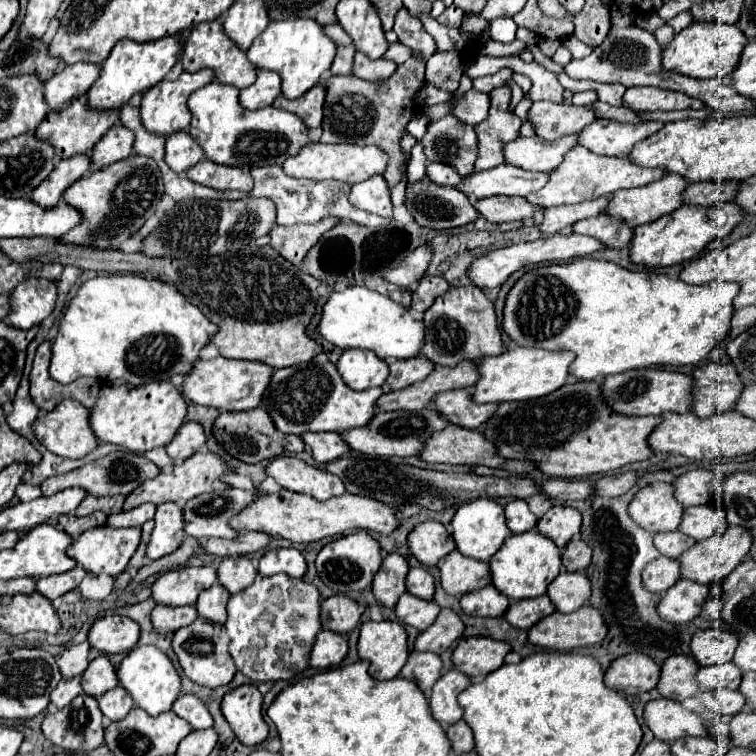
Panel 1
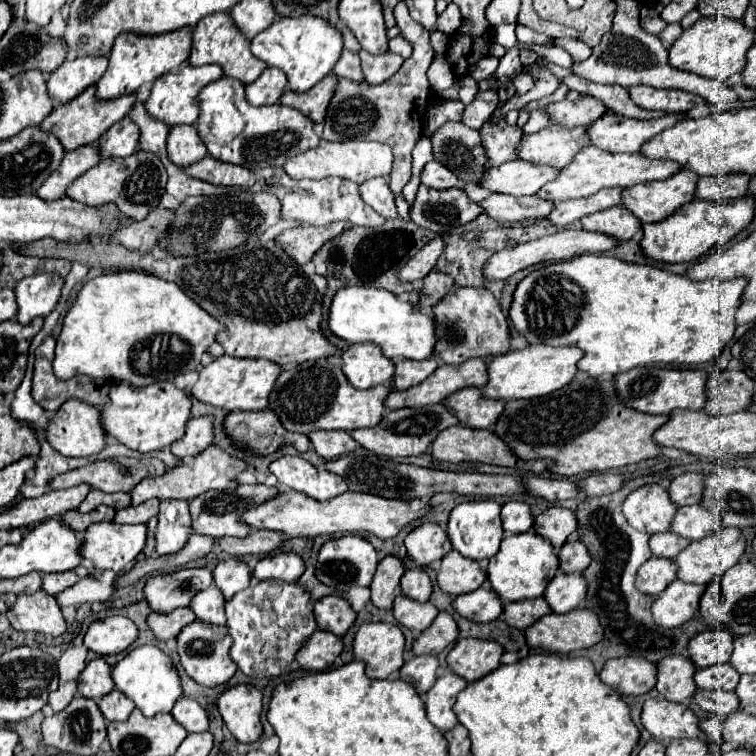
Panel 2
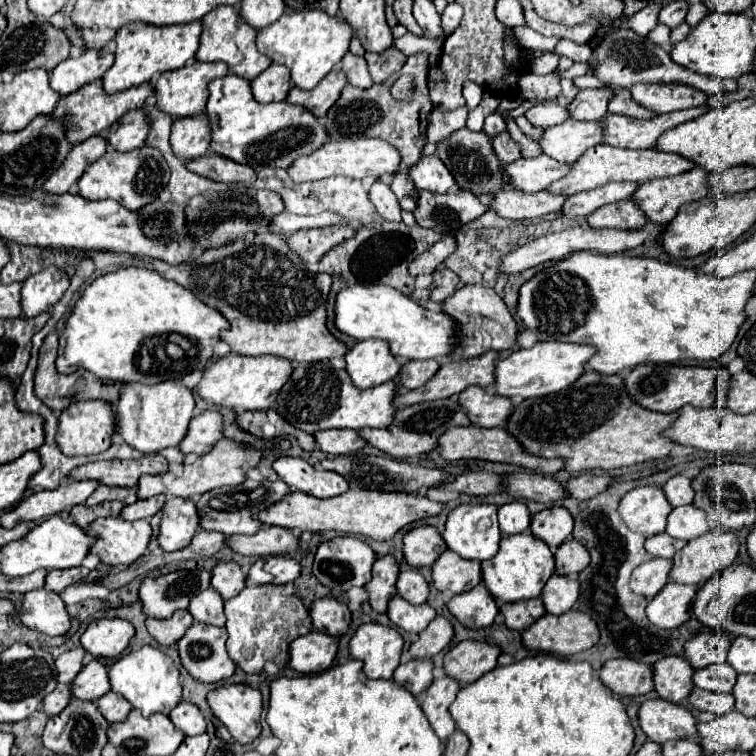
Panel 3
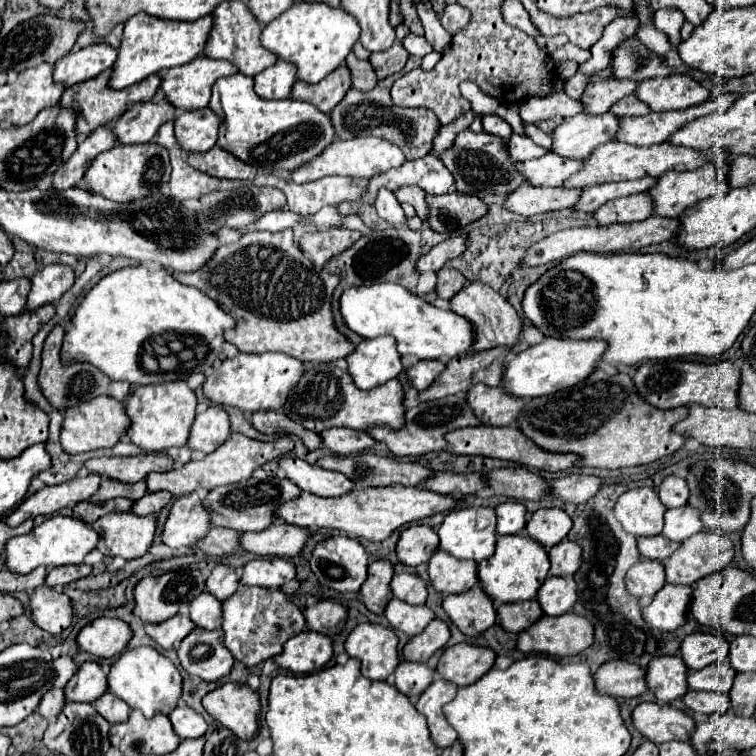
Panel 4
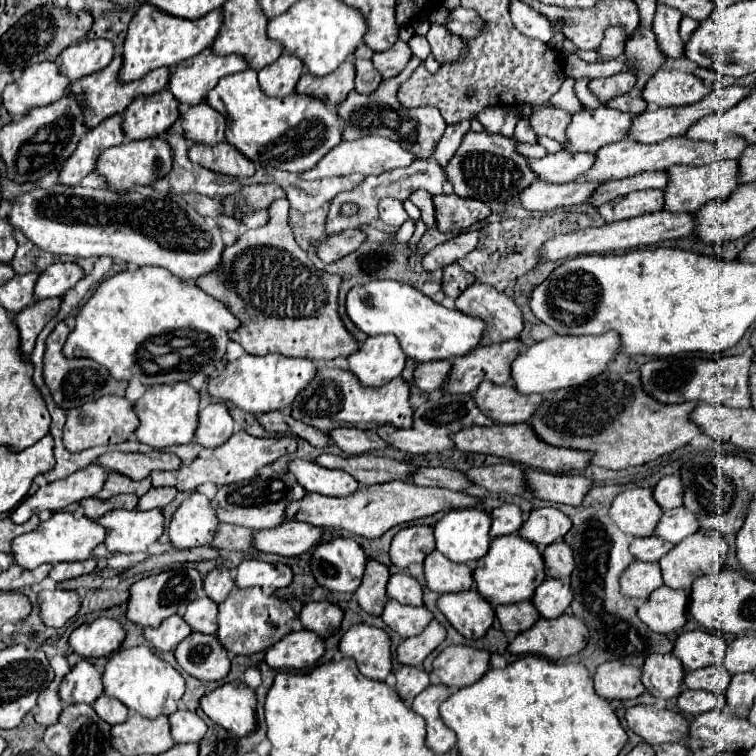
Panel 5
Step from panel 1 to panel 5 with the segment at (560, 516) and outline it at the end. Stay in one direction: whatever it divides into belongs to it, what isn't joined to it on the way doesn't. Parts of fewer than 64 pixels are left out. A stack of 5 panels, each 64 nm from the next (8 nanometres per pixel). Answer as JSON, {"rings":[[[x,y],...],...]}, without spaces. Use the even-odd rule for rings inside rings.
{"rings":[[[548,506],[532,510],[528,520],[518,530],[518,536],[534,542],[536,546],[548,546],[560,540],[570,530],[570,526],[572,522],[566,514],[562,514],[558,508]]]}

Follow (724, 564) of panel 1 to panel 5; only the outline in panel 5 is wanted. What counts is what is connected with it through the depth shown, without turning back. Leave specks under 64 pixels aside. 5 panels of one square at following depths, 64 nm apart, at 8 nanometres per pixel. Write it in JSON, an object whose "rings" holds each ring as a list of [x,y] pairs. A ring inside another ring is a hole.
{"rings":[[[696,532],[678,542],[664,558],[660,558],[664,586],[674,590],[690,590],[692,582],[702,576],[714,562],[724,564],[728,544],[722,538],[708,538]]]}

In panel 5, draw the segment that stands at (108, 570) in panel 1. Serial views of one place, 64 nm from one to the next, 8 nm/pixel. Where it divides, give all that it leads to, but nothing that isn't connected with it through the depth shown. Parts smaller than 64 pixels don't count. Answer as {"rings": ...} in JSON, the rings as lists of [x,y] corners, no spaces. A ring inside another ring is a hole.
{"rings":[[[162,508],[152,510],[112,510],[98,520],[106,528],[108,550],[130,554],[146,552],[164,534]]]}

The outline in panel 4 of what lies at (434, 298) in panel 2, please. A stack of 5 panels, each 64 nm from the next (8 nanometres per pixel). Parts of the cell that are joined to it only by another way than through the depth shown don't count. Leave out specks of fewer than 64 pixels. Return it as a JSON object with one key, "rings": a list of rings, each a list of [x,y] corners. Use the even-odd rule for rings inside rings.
{"rings":[[[446,264],[440,272],[438,272],[438,286],[436,286],[436,292],[440,298],[454,298],[466,284],[468,280],[460,274],[460,270],[452,268],[450,264]]]}

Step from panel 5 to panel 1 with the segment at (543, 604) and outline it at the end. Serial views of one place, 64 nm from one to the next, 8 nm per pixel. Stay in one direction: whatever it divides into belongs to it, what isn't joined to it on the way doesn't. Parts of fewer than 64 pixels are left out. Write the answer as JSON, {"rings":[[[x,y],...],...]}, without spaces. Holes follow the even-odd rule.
{"rings":[[[562,572],[548,586],[548,596],[558,612],[574,612],[590,598],[590,582],[584,572]]]}

